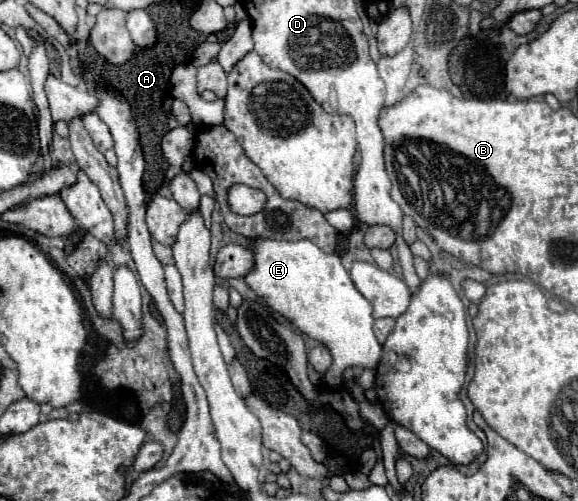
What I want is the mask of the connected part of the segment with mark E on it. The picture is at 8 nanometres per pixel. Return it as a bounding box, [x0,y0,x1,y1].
[245,239,383,385]

